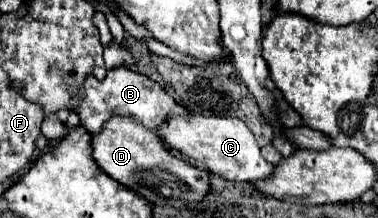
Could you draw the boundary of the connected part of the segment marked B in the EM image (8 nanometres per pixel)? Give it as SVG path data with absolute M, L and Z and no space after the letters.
M126 67L110 69L104 81L98 81L94 75L90 75L84 81L84 91L86 95L74 111L80 115L80 125L84 125L92 135L100 133L104 123L112 115L124 115L136 119L154 133L158 133L158 127L162 127L162 123L166 123L166 119L172 115L192 115L184 105L178 105L156 81Z

